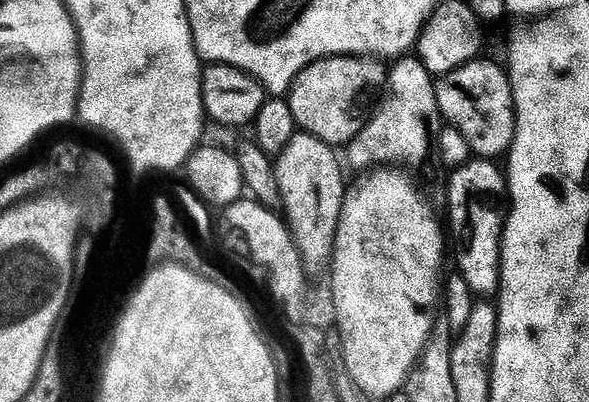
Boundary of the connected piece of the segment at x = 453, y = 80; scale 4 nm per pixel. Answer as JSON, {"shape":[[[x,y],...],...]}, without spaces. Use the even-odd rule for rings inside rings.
{"shape":[[[482,61],[469,62],[450,74],[441,75],[434,91],[438,114],[446,117],[445,121],[462,133],[471,151],[479,157],[498,160],[514,142],[514,93],[510,87],[509,73],[494,62]]]}

